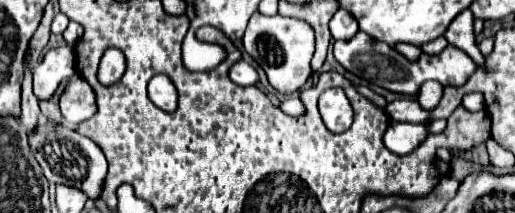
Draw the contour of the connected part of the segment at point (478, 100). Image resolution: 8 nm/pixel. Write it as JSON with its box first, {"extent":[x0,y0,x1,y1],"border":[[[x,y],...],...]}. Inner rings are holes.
{"extent":[462,92,484,112],"border":[[[480,92],[466,94],[466,96],[464,96],[464,102],[462,102],[462,106],[466,106],[466,108],[468,108],[468,110],[472,110],[472,112],[476,112],[476,110],[484,108],[484,96],[482,96]]]}

